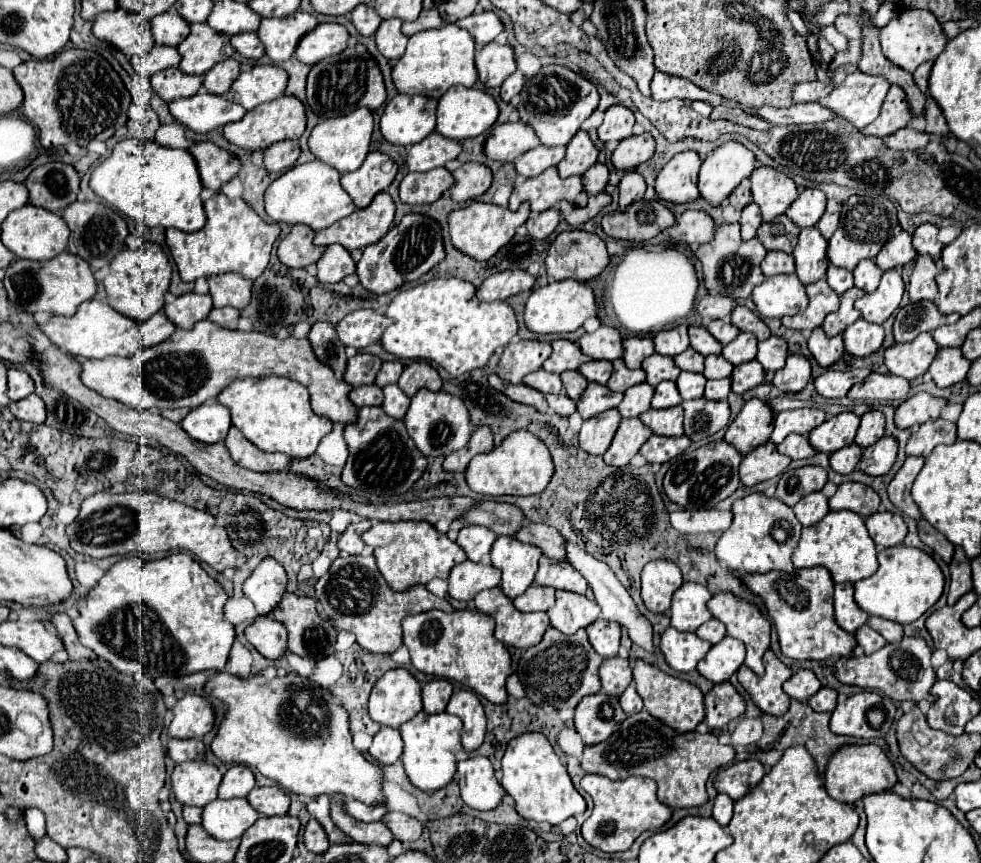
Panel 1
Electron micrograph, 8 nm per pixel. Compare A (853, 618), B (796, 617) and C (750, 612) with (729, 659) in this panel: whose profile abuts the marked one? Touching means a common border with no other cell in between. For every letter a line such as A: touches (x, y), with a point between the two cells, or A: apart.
A: apart
B: apart
C: touches (740, 641)

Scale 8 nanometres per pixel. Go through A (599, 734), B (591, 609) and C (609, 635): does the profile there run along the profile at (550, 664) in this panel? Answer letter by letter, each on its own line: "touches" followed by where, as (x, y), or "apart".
A: touches (584, 697)
B: touches (562, 632)
C: touches (593, 647)

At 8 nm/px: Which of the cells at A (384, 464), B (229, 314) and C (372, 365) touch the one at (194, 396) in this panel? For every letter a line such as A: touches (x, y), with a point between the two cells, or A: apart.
A: touches (355, 419)
B: touches (221, 325)
C: touches (347, 382)

